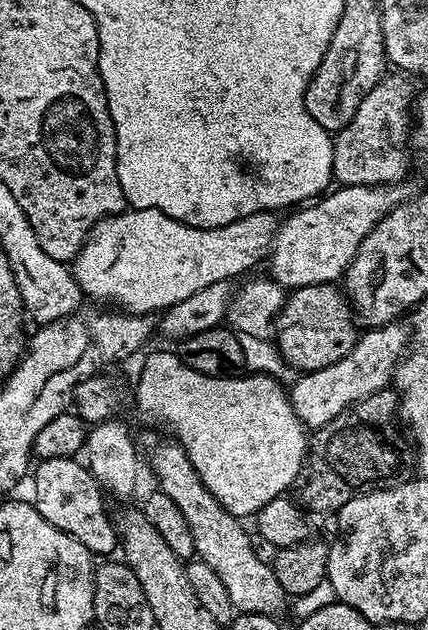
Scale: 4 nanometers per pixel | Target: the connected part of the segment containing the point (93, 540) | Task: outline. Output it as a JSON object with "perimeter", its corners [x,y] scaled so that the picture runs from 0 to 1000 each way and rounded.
{"perimeter":[[[182,727],[103,729],[89,740],[77,748],[77,760],[82,754],[77,797],[86,814],[96,814],[96,821],[105,821],[114,833],[143,840],[143,846],[161,846],[161,852],[189,859],[189,865],[199,865],[199,871],[208,871],[215,883],[257,883],[250,879],[266,868],[271,873],[280,867],[280,859],[269,848],[262,819],[257,816],[250,819],[250,805],[241,800],[245,781],[234,767]]]}

